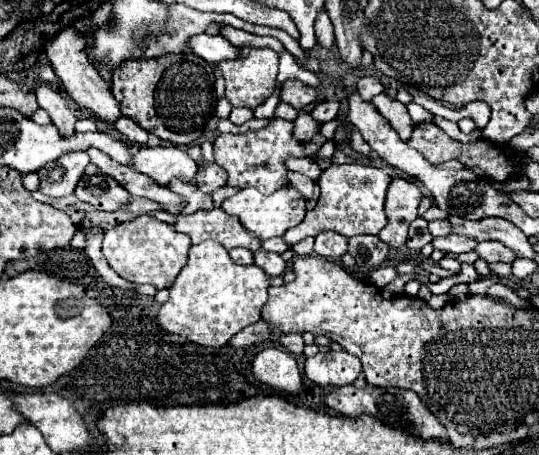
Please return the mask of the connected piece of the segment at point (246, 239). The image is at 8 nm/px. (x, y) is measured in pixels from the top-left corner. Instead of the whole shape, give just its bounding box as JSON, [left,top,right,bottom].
[171,207,263,251]

